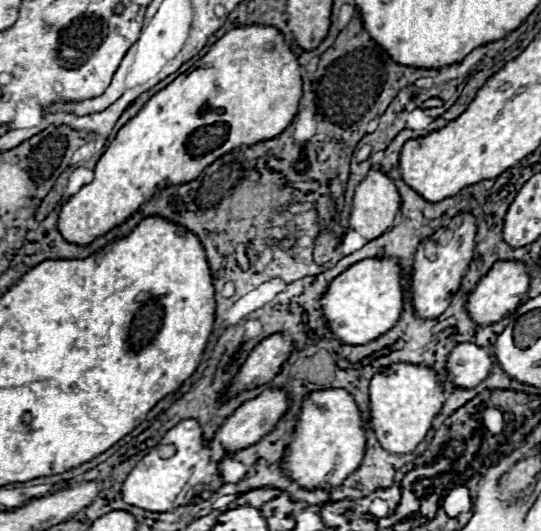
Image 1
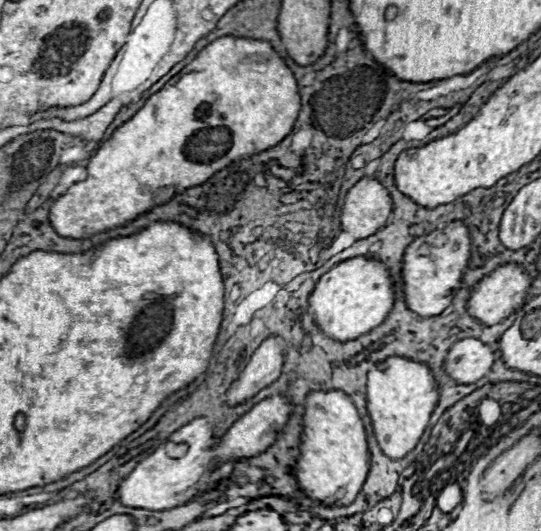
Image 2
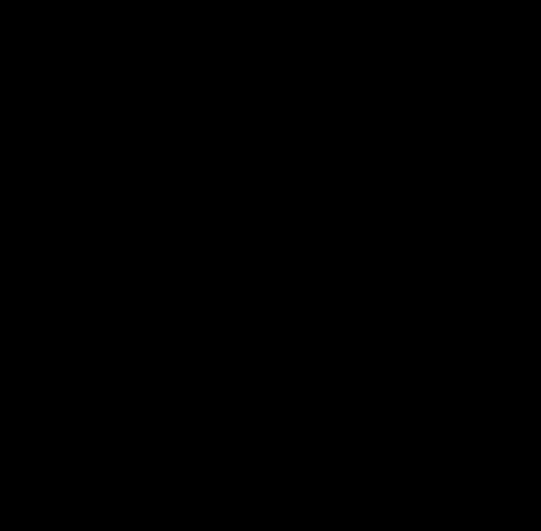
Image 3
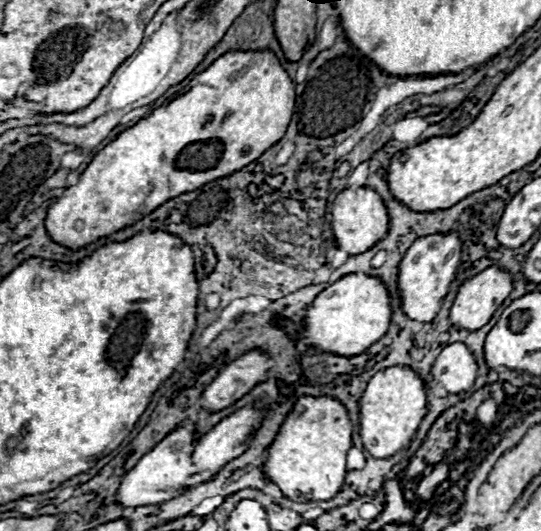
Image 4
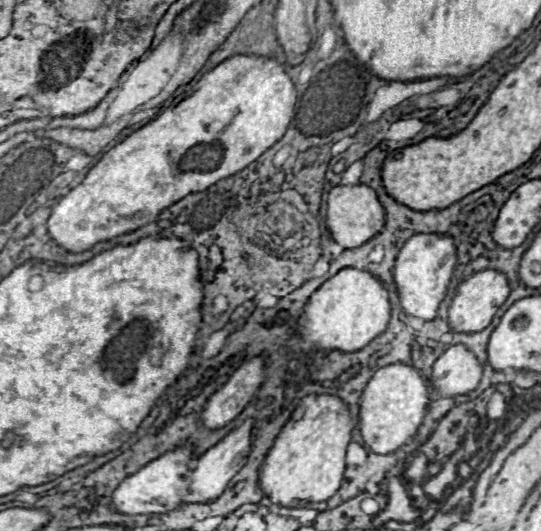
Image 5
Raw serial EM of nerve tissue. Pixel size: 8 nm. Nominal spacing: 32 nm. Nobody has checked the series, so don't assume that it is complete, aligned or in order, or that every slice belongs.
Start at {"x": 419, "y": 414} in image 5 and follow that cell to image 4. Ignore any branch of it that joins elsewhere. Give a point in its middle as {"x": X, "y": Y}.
{"x": 395, "y": 401}

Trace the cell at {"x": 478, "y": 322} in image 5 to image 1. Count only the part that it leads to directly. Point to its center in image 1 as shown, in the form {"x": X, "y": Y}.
{"x": 501, "y": 292}

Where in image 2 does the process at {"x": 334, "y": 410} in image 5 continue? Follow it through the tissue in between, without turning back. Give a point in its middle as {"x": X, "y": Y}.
{"x": 336, "y": 462}

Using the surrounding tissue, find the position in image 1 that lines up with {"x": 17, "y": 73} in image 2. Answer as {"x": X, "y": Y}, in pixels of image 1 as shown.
{"x": 31, "y": 70}

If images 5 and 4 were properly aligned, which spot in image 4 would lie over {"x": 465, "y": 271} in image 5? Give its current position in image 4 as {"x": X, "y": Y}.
{"x": 466, "y": 271}

